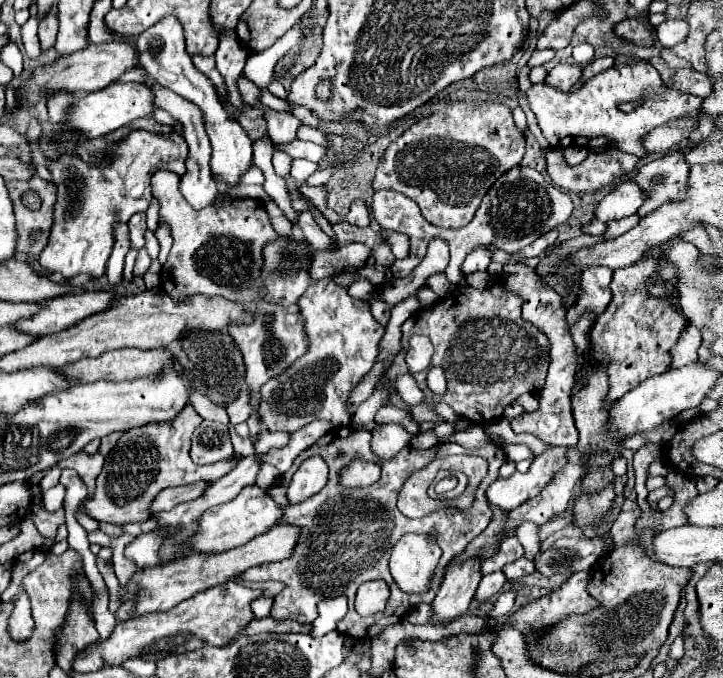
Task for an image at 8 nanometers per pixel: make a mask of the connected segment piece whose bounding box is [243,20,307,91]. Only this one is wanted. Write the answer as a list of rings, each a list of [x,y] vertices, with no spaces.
[[[300,20],[272,47],[248,57],[243,71],[247,78],[262,91],[266,90],[279,59],[306,37],[306,27]]]

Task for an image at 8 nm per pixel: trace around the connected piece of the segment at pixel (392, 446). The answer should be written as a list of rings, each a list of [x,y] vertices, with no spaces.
[[[390,423],[390,425],[378,425],[372,429],[372,449],[388,459],[392,455],[396,455],[402,447],[406,447],[410,443],[414,435],[408,433],[402,425]]]

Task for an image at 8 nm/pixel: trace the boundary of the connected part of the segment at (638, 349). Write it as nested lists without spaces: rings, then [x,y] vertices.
[[[644,259],[644,261],[638,261],[636,265],[616,269],[612,285],[610,285],[614,297],[612,297],[608,309],[602,315],[598,315],[598,319],[592,327],[590,355],[592,355],[592,359],[600,361],[608,369],[608,377],[610,377],[610,393],[606,399],[608,403],[618,401],[622,395],[626,395],[626,391],[632,391],[634,387],[638,387],[638,383],[642,383],[642,379],[650,379],[650,375],[660,375],[662,371],[666,371],[666,367],[670,365],[668,351],[678,341],[682,329],[688,325],[688,321],[684,317],[680,317],[666,299],[654,299],[646,293],[646,283],[652,283],[652,281],[662,283],[654,275],[654,269],[656,269],[656,259]]]

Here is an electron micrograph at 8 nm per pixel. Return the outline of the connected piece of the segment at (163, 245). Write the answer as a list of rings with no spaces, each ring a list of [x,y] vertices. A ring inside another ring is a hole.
[[[159,224],[156,232],[154,233],[160,245],[158,261],[163,266],[167,260],[170,249],[172,247],[172,237],[170,227],[166,224]]]

